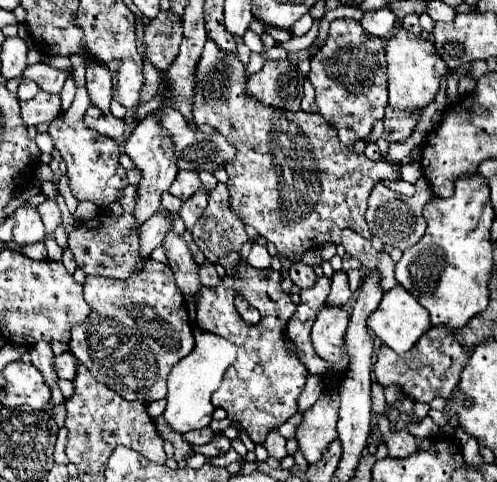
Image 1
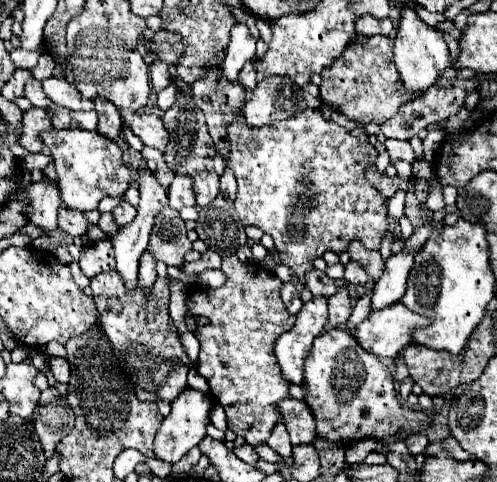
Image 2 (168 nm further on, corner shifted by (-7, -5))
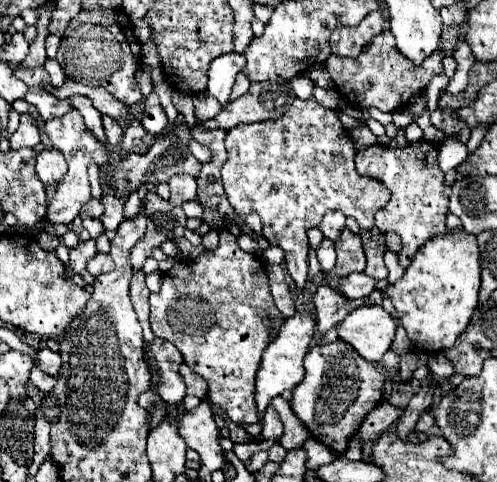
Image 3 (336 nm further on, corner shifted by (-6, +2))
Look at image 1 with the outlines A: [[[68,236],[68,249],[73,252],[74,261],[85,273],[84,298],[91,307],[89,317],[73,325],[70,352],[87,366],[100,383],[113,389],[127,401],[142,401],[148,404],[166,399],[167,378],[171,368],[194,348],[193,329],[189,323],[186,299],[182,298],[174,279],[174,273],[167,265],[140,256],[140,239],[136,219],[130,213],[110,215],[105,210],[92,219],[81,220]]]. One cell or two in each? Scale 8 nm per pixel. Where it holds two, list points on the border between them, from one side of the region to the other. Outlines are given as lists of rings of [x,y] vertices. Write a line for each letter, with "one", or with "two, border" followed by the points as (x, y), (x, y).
A: two, border (144, 260), (142, 268), (126, 278), (114, 278), (96, 274), (88, 274), (86, 276)

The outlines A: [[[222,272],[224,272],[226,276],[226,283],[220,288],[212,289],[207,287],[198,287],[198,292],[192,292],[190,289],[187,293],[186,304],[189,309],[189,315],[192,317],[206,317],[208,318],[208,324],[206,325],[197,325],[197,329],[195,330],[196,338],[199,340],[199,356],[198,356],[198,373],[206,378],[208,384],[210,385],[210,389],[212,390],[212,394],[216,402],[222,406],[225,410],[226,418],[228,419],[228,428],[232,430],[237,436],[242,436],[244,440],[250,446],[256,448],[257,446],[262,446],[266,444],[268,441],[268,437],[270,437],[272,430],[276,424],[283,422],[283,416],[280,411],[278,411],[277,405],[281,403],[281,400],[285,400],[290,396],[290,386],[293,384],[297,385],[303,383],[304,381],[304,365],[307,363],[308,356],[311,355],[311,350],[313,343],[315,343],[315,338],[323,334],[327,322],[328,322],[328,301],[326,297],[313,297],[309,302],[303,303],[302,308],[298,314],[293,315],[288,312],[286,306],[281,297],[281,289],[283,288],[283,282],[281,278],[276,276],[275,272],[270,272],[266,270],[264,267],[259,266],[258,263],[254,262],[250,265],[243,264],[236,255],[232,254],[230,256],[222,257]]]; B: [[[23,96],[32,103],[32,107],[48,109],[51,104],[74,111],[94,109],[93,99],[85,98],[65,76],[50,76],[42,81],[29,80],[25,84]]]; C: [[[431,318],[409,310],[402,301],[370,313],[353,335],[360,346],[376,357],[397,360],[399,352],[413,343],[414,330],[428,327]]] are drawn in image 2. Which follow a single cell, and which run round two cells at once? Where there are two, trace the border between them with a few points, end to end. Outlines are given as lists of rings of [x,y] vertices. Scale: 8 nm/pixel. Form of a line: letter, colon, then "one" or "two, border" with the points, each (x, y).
A: two, border (295, 315), (291, 328), (275, 340), (273, 347), (282, 374), (292, 384)
B: two, border (41, 81), (40, 86), (43, 92), (53, 102)
C: one

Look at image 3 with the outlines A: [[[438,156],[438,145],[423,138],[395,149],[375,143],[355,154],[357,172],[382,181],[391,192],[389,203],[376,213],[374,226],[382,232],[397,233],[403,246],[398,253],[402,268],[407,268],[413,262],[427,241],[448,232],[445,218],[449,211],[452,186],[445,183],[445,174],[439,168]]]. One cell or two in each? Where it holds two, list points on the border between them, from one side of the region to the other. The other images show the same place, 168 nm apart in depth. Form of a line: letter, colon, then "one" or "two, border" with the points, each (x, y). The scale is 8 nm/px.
A: one

